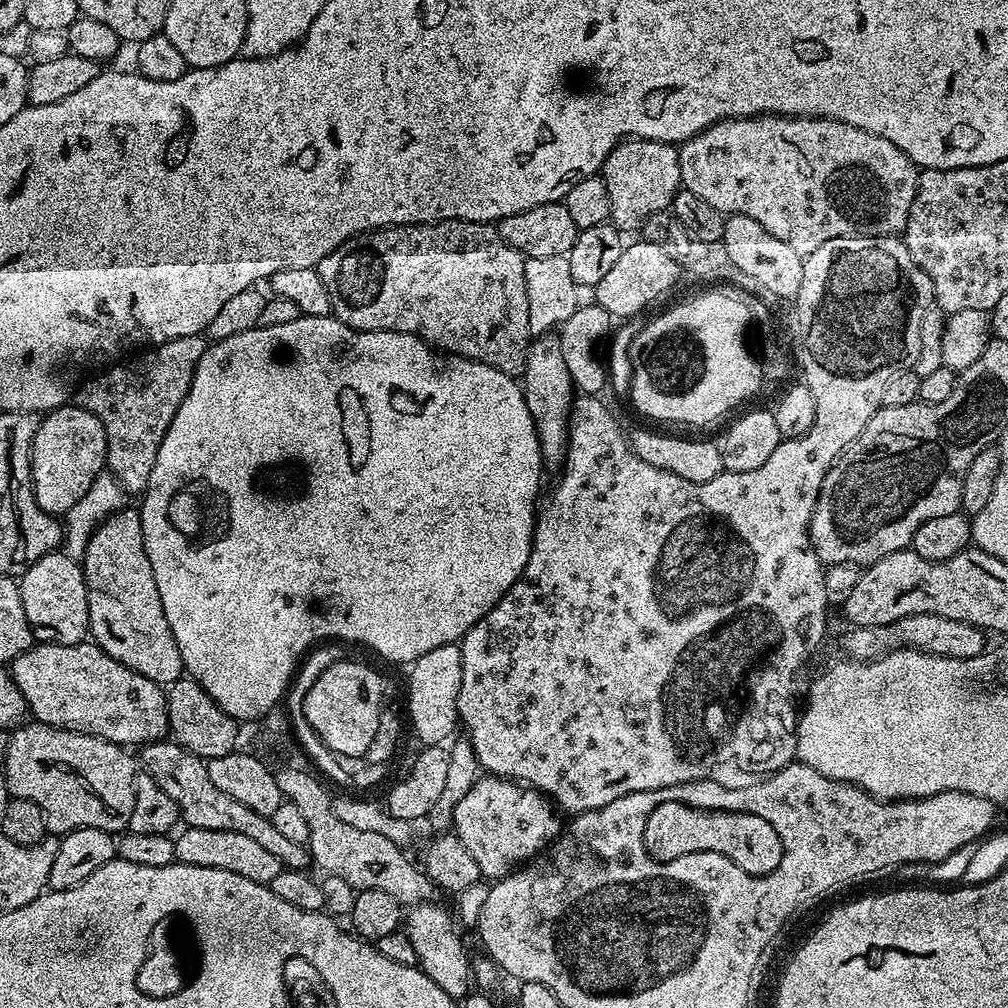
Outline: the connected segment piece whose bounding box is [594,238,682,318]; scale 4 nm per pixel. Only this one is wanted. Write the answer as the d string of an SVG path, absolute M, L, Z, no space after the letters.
M643 238L637 239L637 244L629 243L625 247L622 258L598 282L594 289L595 303L602 305L613 318L620 316L636 316L647 304L655 302L659 296L664 296L676 284L676 279L682 276L682 269L665 254L658 246L650 246Z

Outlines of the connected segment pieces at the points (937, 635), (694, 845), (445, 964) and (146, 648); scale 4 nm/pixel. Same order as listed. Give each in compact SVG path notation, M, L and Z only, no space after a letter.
M910 614L910 618L898 618L886 626L851 629L848 636L847 655L854 660L879 660L896 648L913 648L919 652L941 656L942 658L968 659L982 655L986 651L985 633L972 624L958 622L954 618L942 618L938 614Z
M664 800L646 818L644 831L646 850L656 860L673 860L695 852L722 854L734 862L737 871L751 876L765 876L782 862L784 847L778 833L766 818L751 812L724 812L700 809L679 800Z
M428 900L422 904L413 905L407 911L404 926L420 960L418 965L420 970L426 973L446 995L460 1000L468 994L472 984L471 957L469 952L466 952L447 910L432 903L433 901Z
M126 506L96 527L84 551L82 567L88 595L88 631L94 643L114 662L122 662L122 666L150 678L150 682L167 686L181 679L185 675L182 654L178 654L178 642L174 642L170 622L166 622L162 598L158 598L158 585L154 583L154 570L150 570L150 558L146 558L142 522L135 507Z

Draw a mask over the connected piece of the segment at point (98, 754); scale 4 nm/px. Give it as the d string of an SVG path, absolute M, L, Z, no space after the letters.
M25 722L11 729L8 737L8 745L6 746L6 758L2 761L2 779L8 787L9 797L18 800L29 800L34 802L34 806L38 806L38 810L42 810L42 818L44 819L45 829L52 834L63 834L73 832L79 828L97 828L98 830L106 830L113 834L119 834L127 829L130 822L130 814L134 814L134 786L136 785L136 774L138 771L138 760L135 755L132 756L127 747L119 744L112 744L108 740L103 740L101 736L87 736L84 732L71 732L65 728L55 728L49 724L41 724L39 722Z

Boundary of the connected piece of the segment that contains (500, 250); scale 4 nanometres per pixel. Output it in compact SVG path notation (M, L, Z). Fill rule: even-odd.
M437 220L434 224L399 224L393 228L374 228L361 236L352 236L342 246L338 246L322 262L315 266L316 273L322 278L322 286L330 294L332 315L356 332L405 332L431 344L433 348L454 356L465 356L467 360L477 360L486 366L494 366L513 378L519 377L524 370L528 346L533 339L530 334L530 306L526 302L526 270L524 253L514 250L502 242L499 231L492 224L479 224L469 220Z

